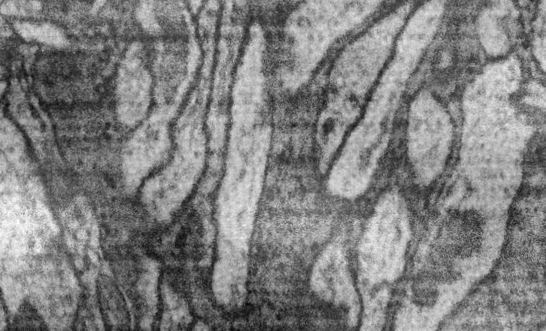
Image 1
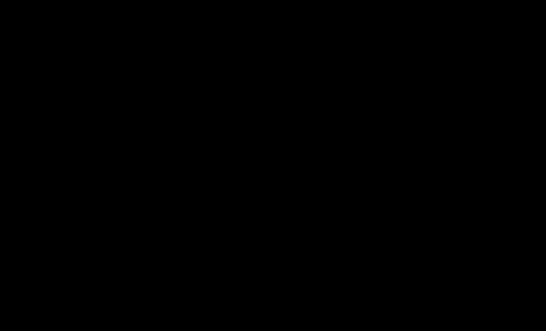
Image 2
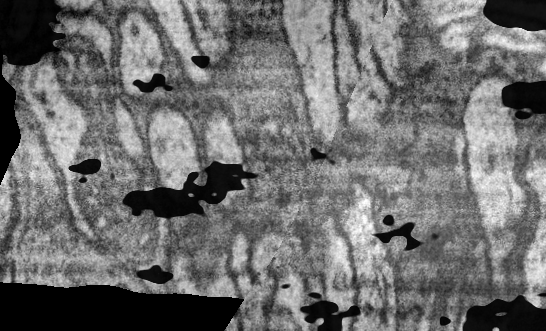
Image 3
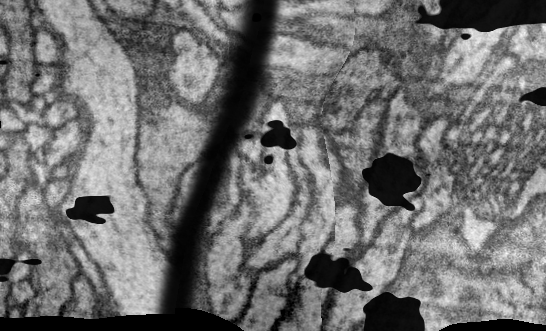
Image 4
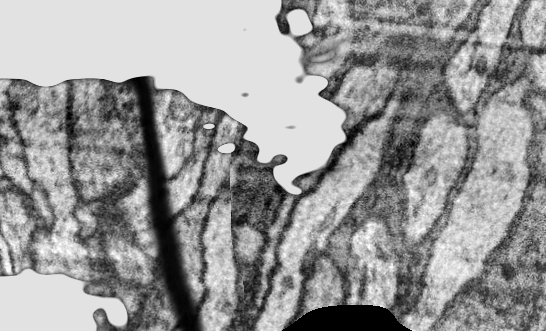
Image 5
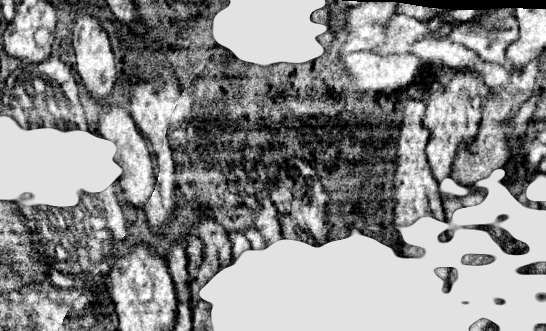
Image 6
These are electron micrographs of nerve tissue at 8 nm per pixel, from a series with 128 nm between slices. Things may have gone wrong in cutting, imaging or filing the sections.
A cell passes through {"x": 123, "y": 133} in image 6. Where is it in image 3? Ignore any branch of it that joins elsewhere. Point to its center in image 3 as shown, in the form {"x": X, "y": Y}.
{"x": 172, "y": 146}

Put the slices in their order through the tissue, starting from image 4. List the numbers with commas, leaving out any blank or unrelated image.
4, 6, 3, 1, 5

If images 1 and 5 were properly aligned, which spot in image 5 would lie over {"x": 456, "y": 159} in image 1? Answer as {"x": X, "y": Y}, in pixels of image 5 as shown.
{"x": 474, "y": 154}

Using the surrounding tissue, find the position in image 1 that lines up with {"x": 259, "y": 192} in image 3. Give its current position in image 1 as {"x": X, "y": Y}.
{"x": 313, "y": 235}

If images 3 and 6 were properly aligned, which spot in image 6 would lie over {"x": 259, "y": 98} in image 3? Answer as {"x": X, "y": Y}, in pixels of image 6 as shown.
{"x": 201, "y": 165}

